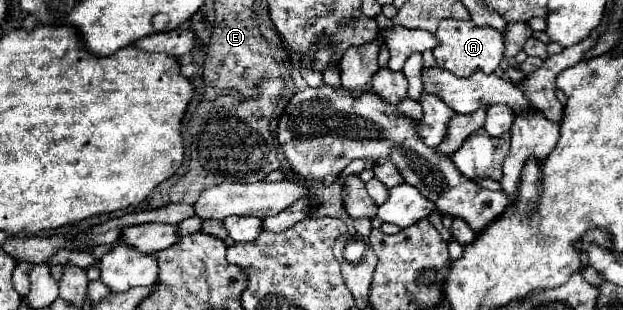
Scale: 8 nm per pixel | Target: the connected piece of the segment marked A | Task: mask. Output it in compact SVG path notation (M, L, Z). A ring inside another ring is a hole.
M443 19L435 33L439 45L433 49L437 65L457 77L473 75L473 71L493 73L503 59L503 35L493 27L477 27L471 21Z

